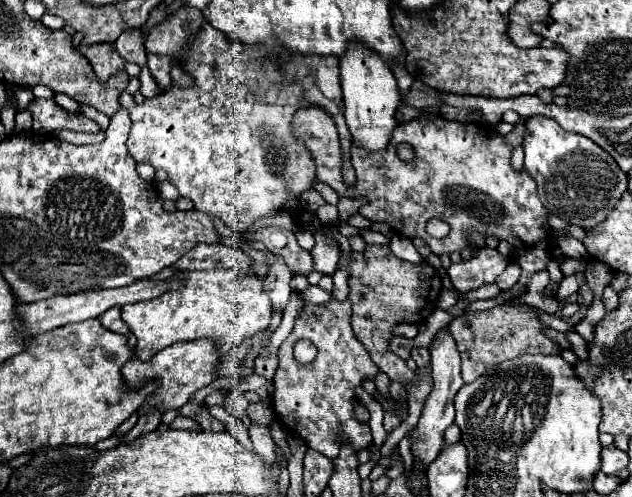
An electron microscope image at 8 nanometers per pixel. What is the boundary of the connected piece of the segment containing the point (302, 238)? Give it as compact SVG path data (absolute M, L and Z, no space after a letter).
M298 230L295 233L298 244L307 251L310 251L315 245L314 235L307 230Z

